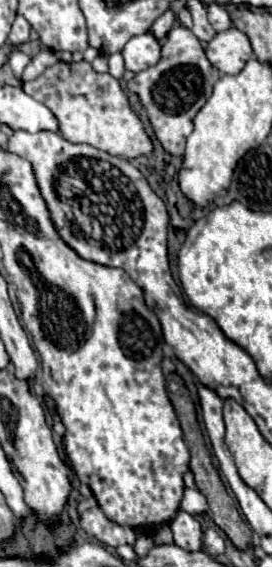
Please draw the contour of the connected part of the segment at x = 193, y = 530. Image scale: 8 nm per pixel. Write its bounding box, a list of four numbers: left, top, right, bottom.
[169,511,203,551]

